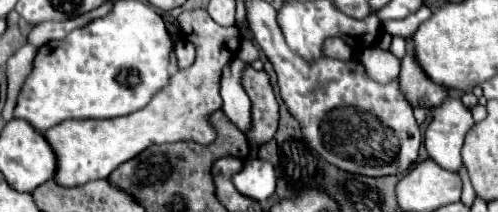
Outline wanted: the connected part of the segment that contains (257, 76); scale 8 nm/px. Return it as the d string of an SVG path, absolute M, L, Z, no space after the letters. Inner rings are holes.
M245 66L243 70L243 86L247 96L251 98L251 130L247 130L249 144L263 146L267 140L275 136L277 120L279 120L279 106L269 84L269 76L261 70L253 70Z

